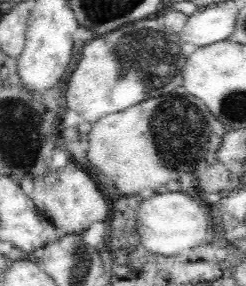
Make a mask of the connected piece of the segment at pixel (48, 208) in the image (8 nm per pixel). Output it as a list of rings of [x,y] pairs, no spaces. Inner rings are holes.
[[[73,162],[67,163],[63,168],[47,173],[45,178],[35,180],[33,190],[33,202],[37,210],[43,213],[56,230],[61,229],[65,235],[81,235],[89,224],[103,221],[109,214],[109,206],[105,202],[103,190],[99,190],[97,178],[89,178],[83,168]]]

